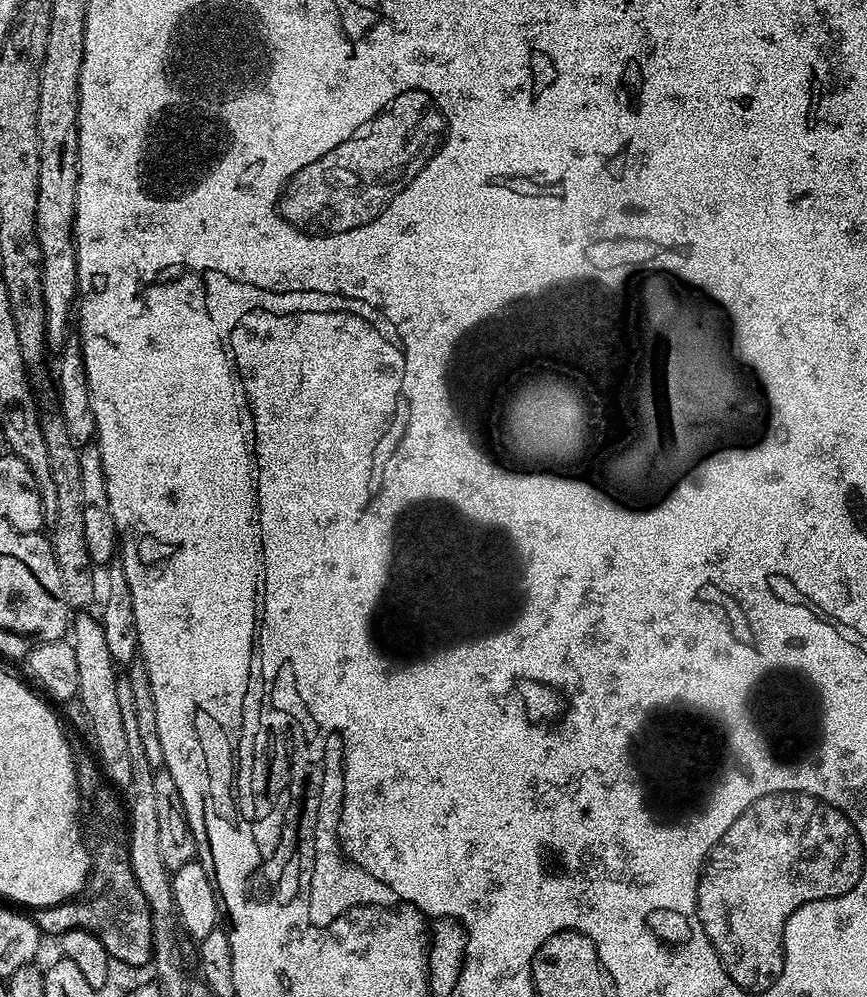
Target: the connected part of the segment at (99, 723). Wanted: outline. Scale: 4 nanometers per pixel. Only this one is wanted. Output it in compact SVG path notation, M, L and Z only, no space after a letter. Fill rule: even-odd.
M80 610L70 620L70 643L78 658L78 704L84 707L88 715L88 724L92 727L92 740L95 755L103 769L105 777L113 785L125 786L130 782L131 764L129 747L126 746L125 727L122 726L121 708L118 707L115 689L118 666L110 658L106 647L106 634L95 615L87 616L87 611Z

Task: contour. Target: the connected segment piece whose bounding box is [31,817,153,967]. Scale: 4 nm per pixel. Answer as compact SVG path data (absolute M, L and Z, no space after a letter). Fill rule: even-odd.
M106 818L102 821L104 840L92 854L93 871L101 872L107 881L104 893L86 904L80 902L65 902L54 907L36 908L31 913L32 920L43 935L59 938L72 929L86 929L94 934L106 948L109 956L117 963L128 966L144 966L151 963L153 934L152 918L149 902L140 890L131 868L127 839L124 828L116 820ZM110 852L110 864L108 864Z

